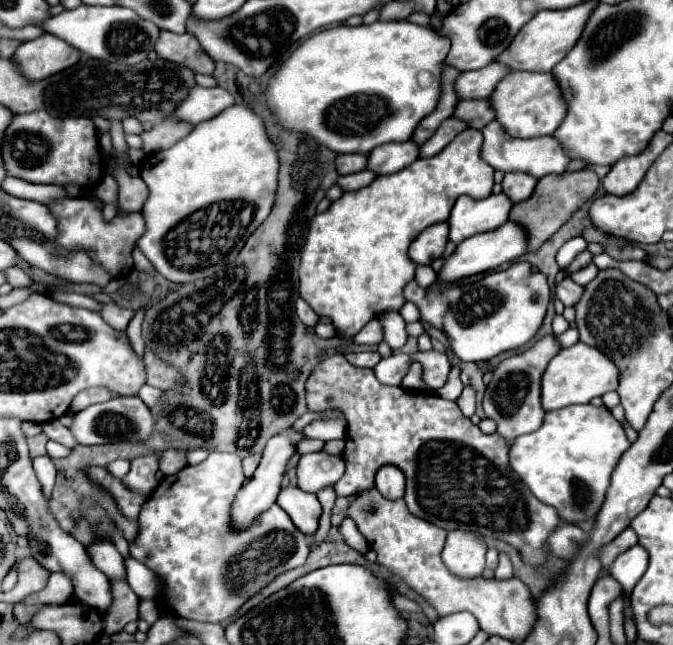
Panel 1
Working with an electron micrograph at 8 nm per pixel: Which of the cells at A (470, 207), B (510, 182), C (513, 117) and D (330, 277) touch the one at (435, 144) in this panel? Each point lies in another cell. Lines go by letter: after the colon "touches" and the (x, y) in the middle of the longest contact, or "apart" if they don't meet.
A: apart
B: apart
C: apart
D: touches (444, 147)

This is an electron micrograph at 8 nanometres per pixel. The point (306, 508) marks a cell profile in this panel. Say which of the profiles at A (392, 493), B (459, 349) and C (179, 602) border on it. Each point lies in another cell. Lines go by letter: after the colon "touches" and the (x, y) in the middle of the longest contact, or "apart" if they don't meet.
A: apart
B: apart
C: touches (291, 520)

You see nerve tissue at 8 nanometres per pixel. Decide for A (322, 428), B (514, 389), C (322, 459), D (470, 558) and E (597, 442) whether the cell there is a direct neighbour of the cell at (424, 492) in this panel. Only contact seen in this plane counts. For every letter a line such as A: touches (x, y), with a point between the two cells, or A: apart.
A: touches (345, 417)
B: touches (503, 437)
C: touches (344, 469)
D: touches (469, 531)
E: touches (528, 487)

